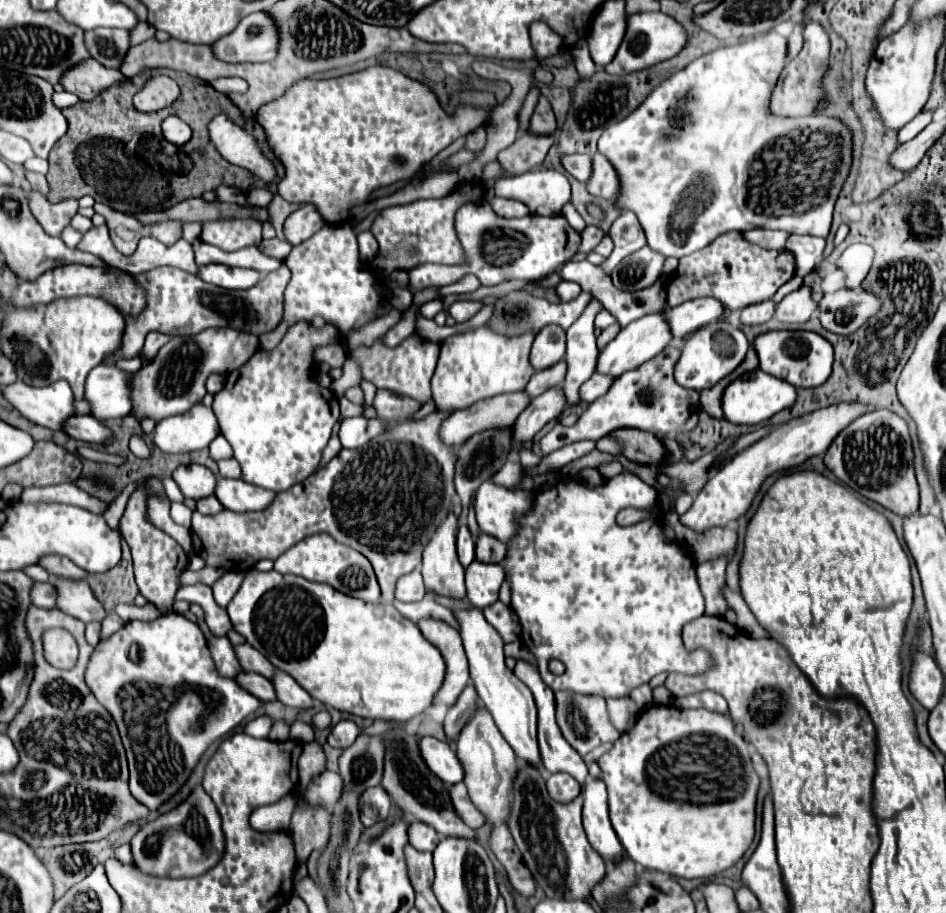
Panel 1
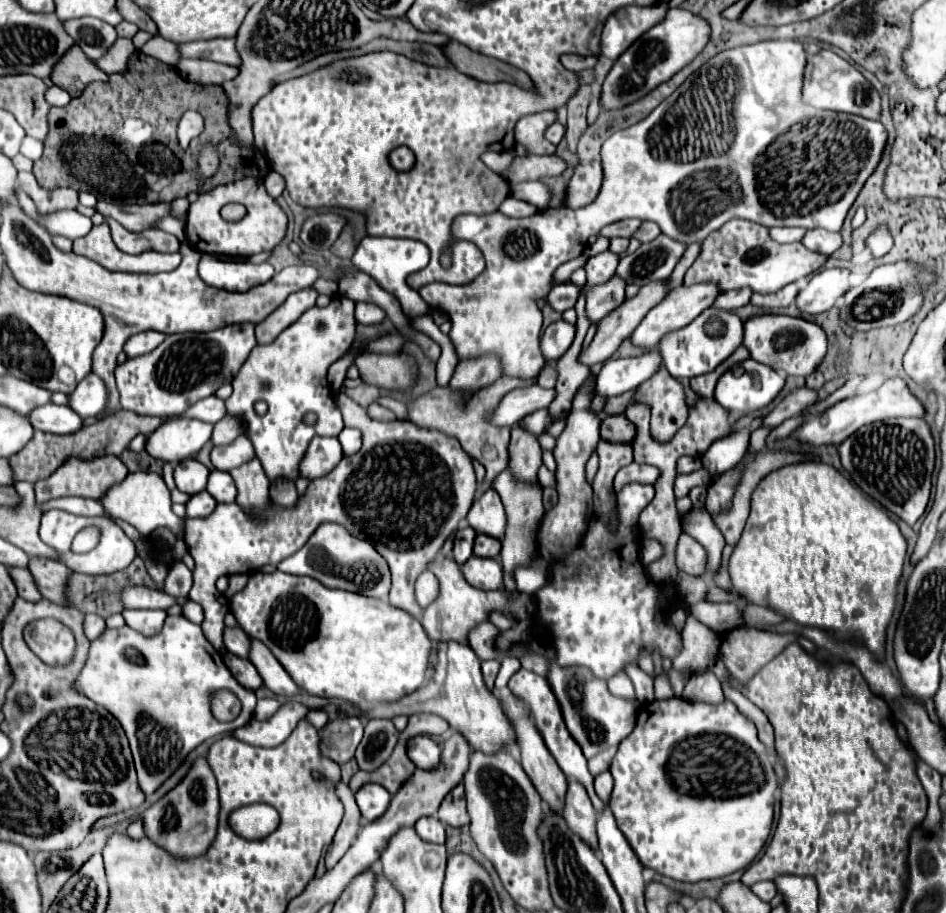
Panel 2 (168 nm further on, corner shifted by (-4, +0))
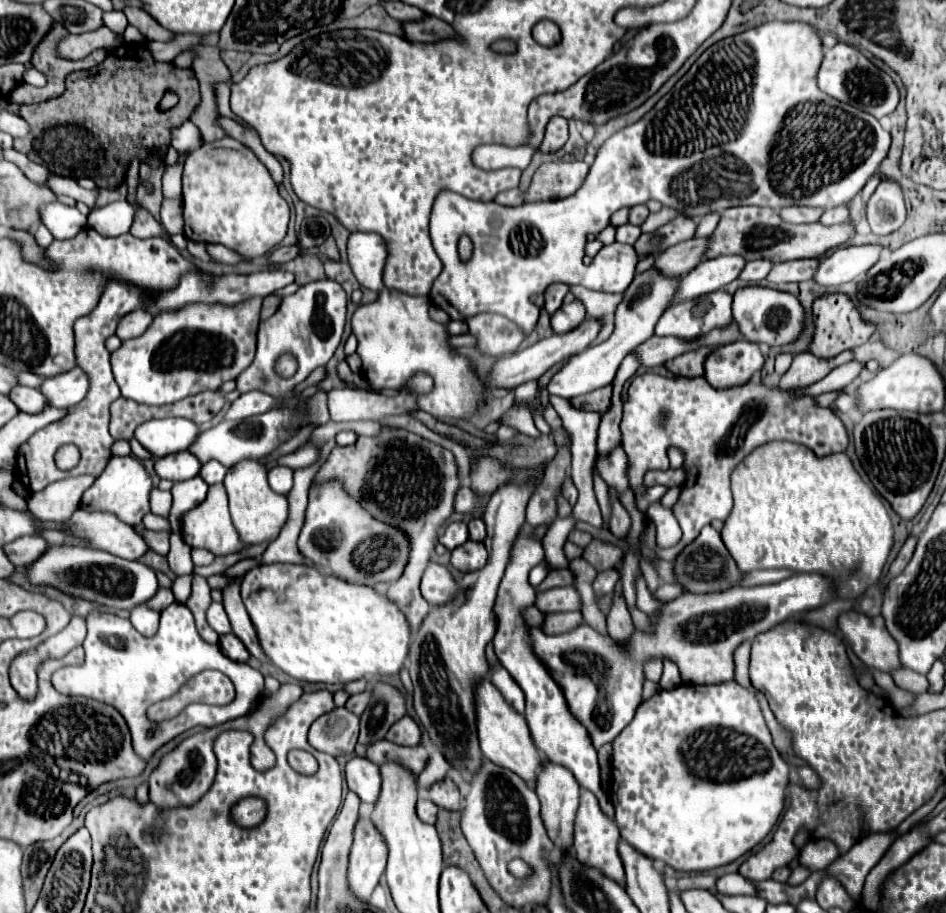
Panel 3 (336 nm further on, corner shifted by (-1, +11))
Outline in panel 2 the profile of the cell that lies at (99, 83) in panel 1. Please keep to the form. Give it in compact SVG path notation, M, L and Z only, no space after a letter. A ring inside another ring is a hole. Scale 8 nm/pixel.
M78 45L70 47L62 59L54 65L52 75L50 75L52 83L62 87L64 91L70 93L70 97L78 97L82 93L82 89L92 83L92 81L106 81L108 75L104 71L100 71L82 51Z

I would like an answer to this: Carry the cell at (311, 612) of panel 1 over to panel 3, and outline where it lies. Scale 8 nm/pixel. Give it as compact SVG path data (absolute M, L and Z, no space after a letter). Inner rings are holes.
M261 564L241 580L241 598L251 616L263 652L295 680L347 684L367 676L399 674L409 656L411 628L395 604L369 586L349 584L337 576L325 576L305 564Z

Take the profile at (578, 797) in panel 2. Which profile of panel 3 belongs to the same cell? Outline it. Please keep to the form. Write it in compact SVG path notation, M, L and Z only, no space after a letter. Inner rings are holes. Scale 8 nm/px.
M581 790L581 798L579 798L579 810L575 816L575 832L573 832L573 848L577 852L577 858L585 864L591 864L595 868L599 868L605 876L613 878L615 882L619 882L623 886L625 882L625 874L623 874L623 864L617 852L617 844L619 844L619 828L615 826L615 822L601 812L597 798L589 792L589 790Z

